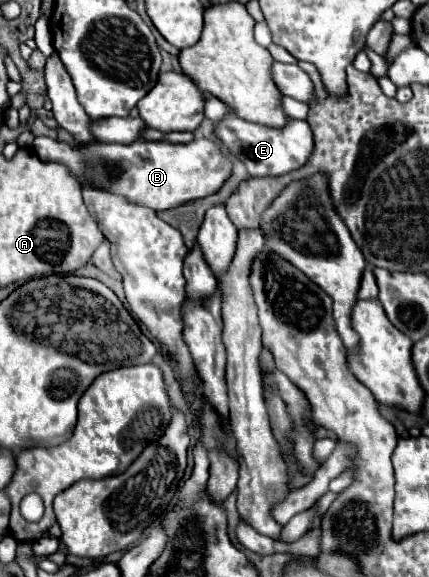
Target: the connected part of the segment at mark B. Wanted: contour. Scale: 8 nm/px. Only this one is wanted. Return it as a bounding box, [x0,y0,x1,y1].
[33,138,231,212]

